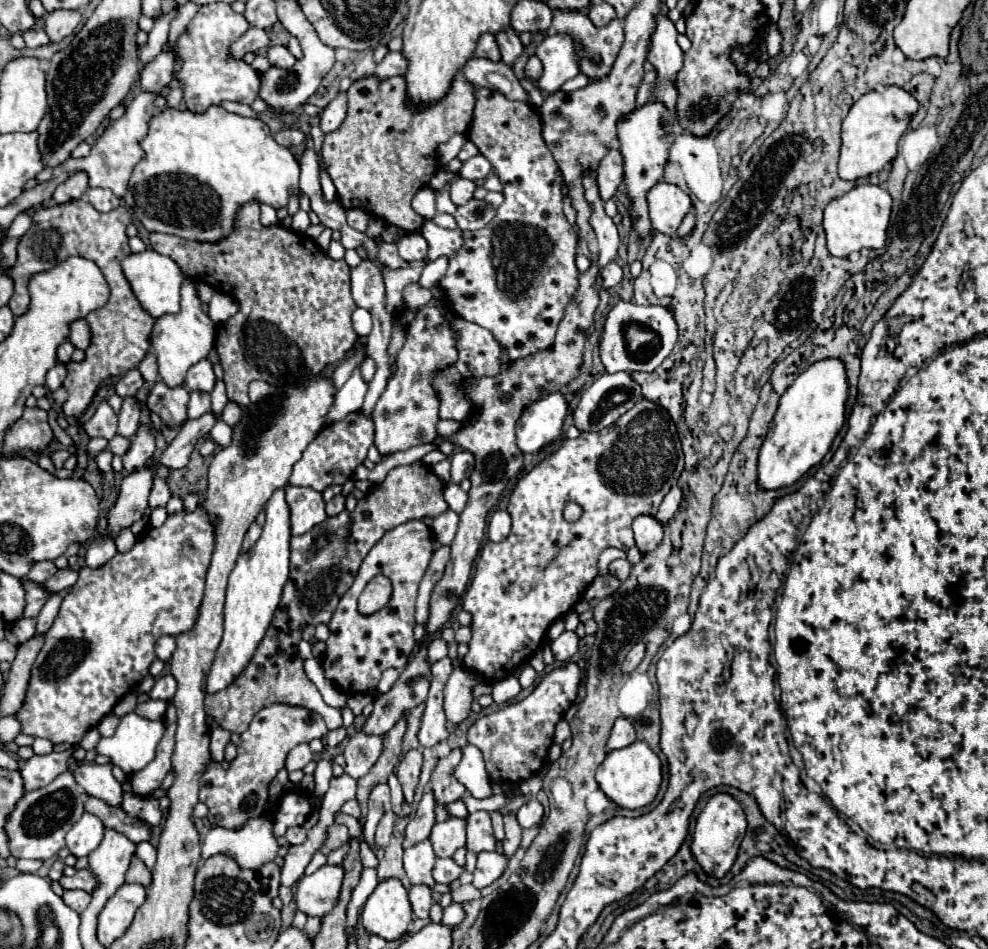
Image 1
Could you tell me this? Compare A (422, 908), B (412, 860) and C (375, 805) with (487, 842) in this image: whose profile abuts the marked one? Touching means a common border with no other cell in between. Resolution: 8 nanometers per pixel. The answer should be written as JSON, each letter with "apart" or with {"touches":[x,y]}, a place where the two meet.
{"A":"apart","B":"apart","C":"apart"}

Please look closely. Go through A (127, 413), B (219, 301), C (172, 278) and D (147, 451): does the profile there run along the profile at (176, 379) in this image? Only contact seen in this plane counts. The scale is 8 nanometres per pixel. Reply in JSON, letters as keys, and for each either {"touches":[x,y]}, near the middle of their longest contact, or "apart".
{"A":"apart","B":{"touches":[211,319]},"C":{"touches":[179,304]},"D":"apart"}

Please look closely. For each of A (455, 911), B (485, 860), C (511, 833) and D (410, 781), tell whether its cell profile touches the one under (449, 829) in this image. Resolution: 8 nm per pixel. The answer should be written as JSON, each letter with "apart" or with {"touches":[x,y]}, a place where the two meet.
{"A":"apart","B":"apart","C":"apart","D":"apart"}

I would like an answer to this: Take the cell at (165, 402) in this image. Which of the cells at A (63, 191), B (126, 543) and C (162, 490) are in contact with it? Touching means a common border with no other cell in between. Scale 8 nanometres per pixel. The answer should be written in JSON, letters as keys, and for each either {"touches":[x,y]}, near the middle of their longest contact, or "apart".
{"A":"apart","B":"apart","C":"apart"}

